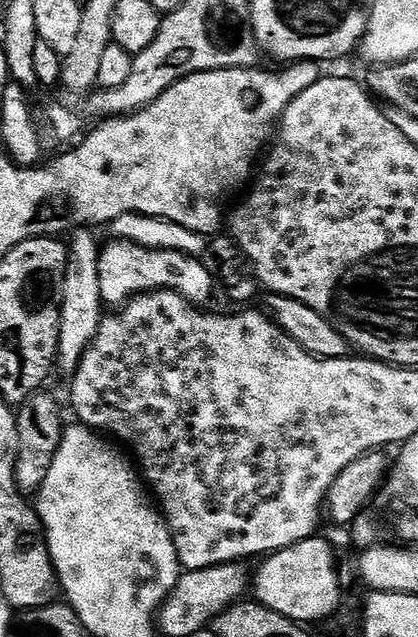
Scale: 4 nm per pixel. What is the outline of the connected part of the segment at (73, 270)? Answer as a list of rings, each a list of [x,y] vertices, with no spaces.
[[[79,227],[74,230],[71,241],[69,240],[69,256],[67,259],[67,274],[63,284],[63,306],[61,307],[61,323],[59,324],[59,356],[57,358],[58,372],[74,375],[85,351],[91,346],[91,340],[99,333],[99,324],[105,316],[105,306],[101,299],[101,279],[97,275],[99,262],[100,242],[95,242],[95,237],[90,228]]]

